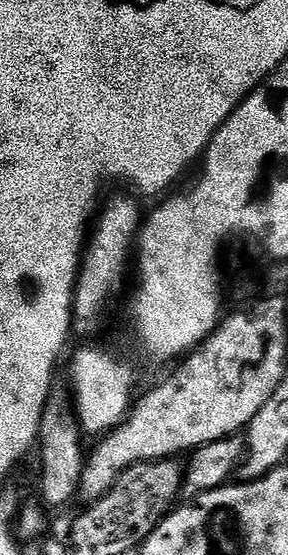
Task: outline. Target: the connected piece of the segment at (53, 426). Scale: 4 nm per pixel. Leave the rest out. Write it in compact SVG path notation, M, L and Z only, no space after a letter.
M56 384L47 396L39 424L39 493L43 496L42 504L48 510L59 509L70 503L79 493L79 482L83 477L85 464L85 435L81 430L73 404L72 394L66 384Z

